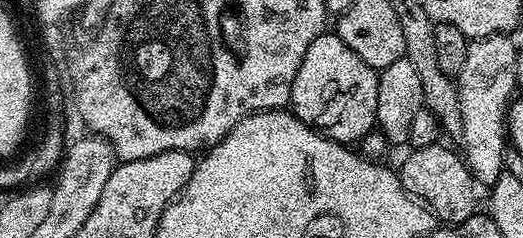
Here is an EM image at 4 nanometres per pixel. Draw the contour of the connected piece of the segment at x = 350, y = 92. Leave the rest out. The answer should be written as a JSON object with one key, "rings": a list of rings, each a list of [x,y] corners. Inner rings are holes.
{"rings":[[[322,33],[310,41],[310,49],[306,49],[306,57],[302,57],[302,65],[298,65],[298,77],[294,77],[290,110],[293,115],[320,132],[327,139],[333,139],[345,145],[356,145],[364,136],[373,134],[378,113],[378,81],[377,68],[366,65],[350,45],[346,45],[334,33]]]}

